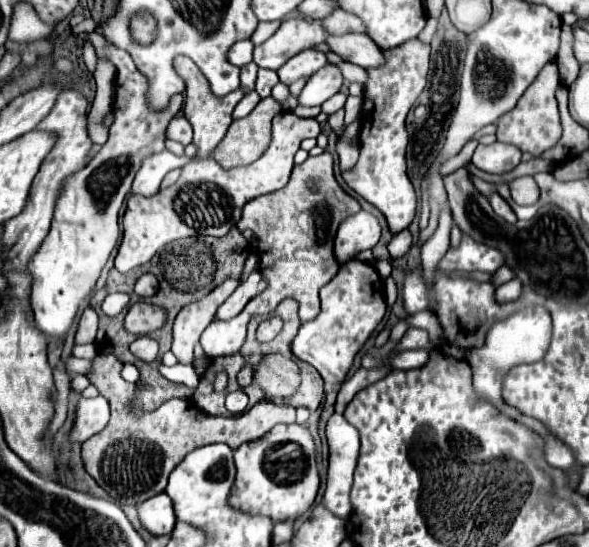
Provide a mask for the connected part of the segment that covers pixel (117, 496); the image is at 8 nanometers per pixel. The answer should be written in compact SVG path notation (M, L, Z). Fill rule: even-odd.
M99 354L93 358L93 374L89 374L89 380L97 386L99 394L107 398L111 406L111 420L101 432L83 442L81 450L85 470L117 504L141 504L147 498L163 492L169 472L193 448L223 442L235 450L243 442L257 440L259 436L267 434L279 422L295 422L293 406L275 404L271 400L261 400L239 416L209 416L203 414L203 410L199 410L195 404L177 400L169 400L153 412L133 416L129 404L137 386L119 376L121 368L123 364L113 354Z

